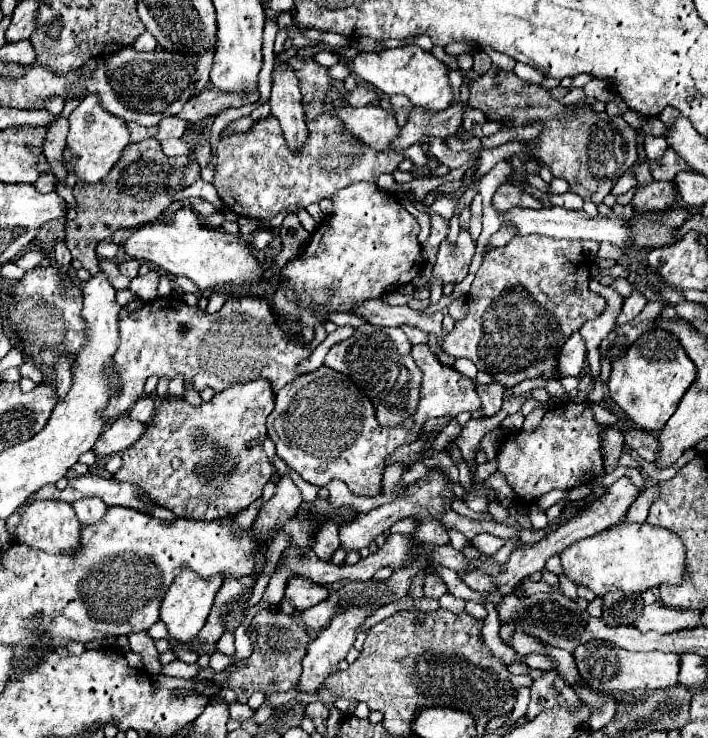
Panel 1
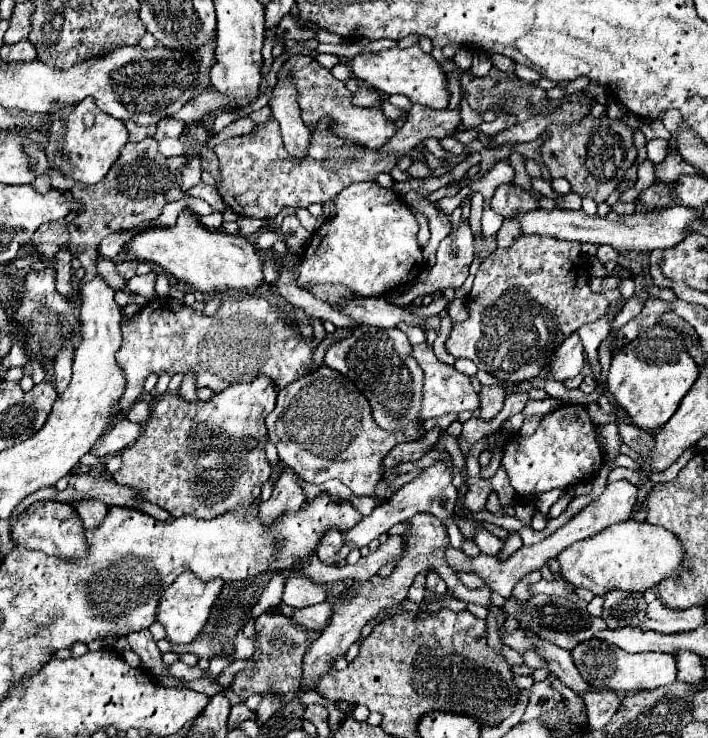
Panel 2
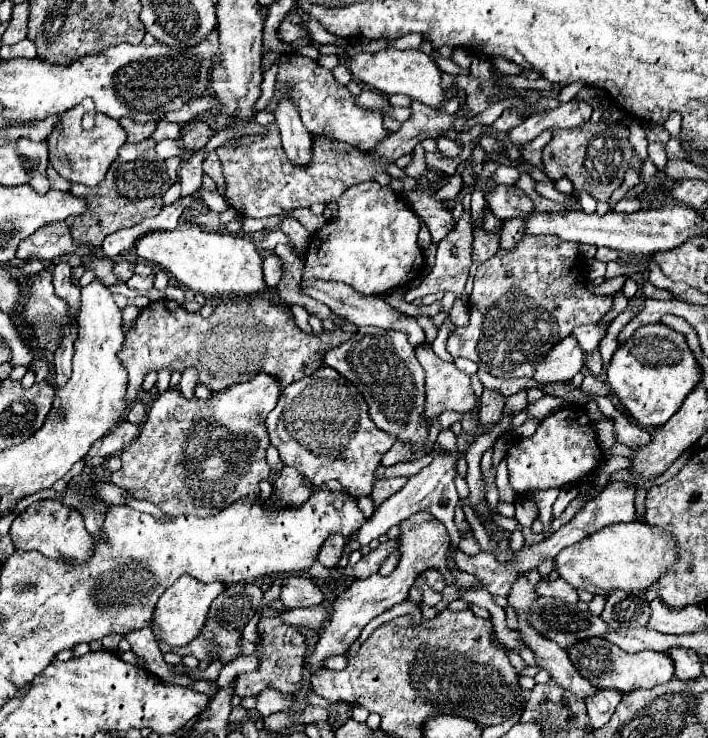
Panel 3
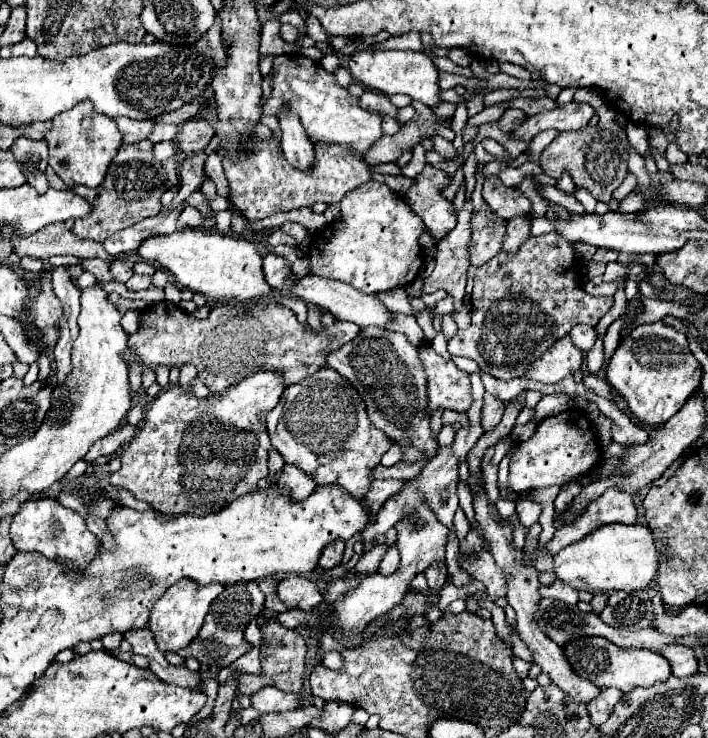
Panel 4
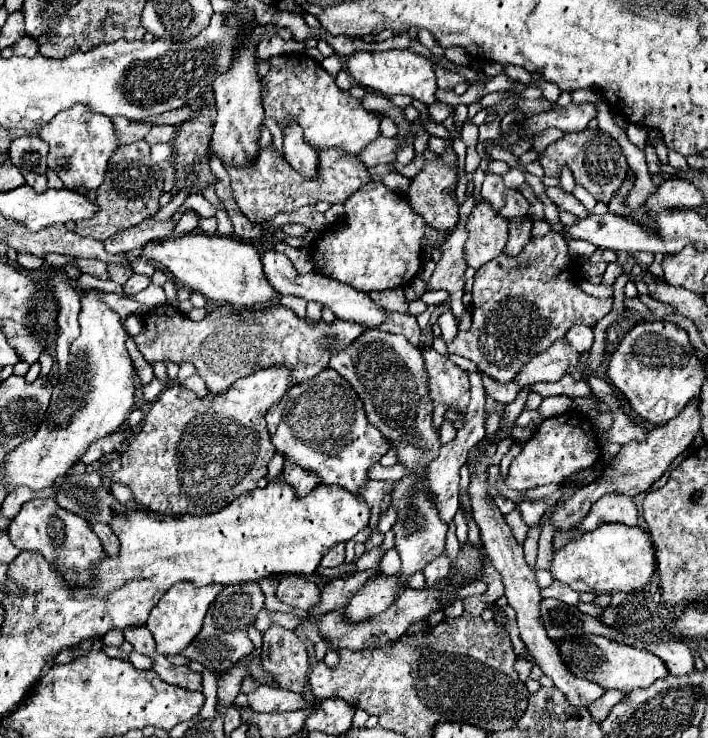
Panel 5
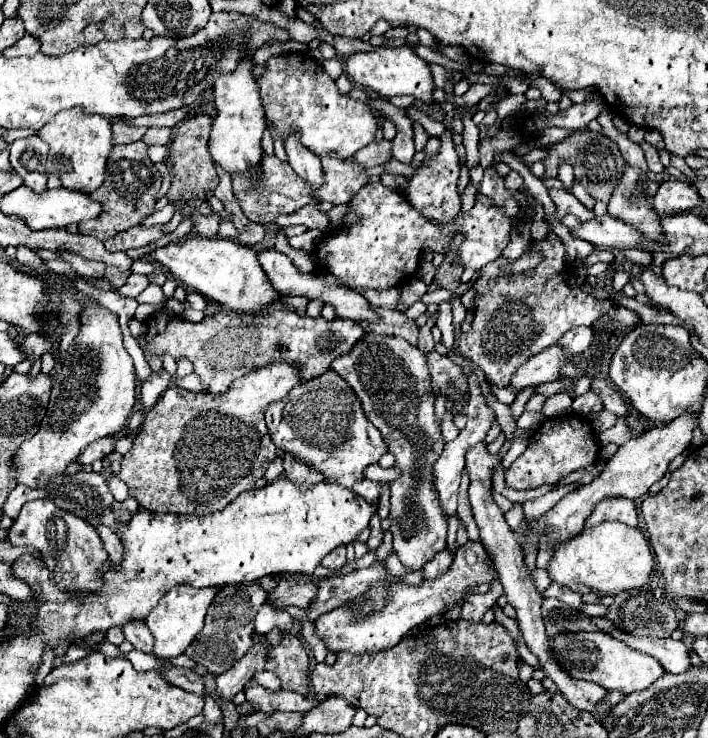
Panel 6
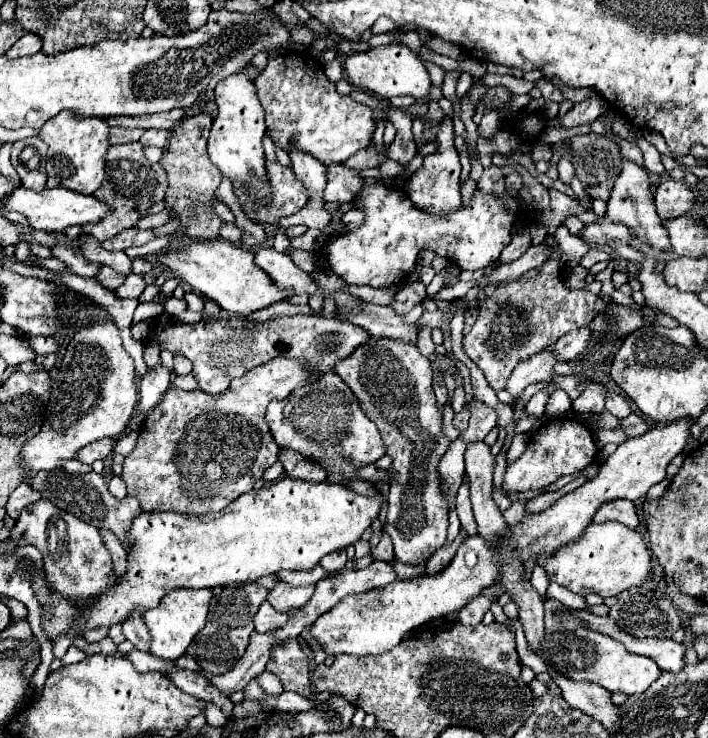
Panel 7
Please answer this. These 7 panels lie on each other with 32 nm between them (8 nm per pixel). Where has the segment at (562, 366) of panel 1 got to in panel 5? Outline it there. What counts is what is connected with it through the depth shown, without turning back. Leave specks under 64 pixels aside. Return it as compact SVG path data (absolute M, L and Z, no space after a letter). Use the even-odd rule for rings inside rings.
M564 338L552 344L540 356L534 356L516 376L516 380L526 386L532 382L558 382L568 374L570 368L576 368L580 362L580 352L576 352Z

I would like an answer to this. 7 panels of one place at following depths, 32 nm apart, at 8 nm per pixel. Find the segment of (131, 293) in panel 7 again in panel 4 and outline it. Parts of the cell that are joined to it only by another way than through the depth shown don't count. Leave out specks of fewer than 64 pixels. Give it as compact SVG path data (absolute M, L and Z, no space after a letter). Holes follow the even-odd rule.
M134 274L128 282L126 282L128 290L146 290L152 286L152 276L138 276Z

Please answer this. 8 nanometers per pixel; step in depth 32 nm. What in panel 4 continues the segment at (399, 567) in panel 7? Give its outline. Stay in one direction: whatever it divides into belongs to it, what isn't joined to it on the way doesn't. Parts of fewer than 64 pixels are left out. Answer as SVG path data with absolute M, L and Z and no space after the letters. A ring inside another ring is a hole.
M390 548L388 550L388 554L384 556L384 560L380 562L380 574L382 576L388 576L388 574L392 574L396 568L398 568L398 564L400 564L400 556L398 556L398 550L396 548Z

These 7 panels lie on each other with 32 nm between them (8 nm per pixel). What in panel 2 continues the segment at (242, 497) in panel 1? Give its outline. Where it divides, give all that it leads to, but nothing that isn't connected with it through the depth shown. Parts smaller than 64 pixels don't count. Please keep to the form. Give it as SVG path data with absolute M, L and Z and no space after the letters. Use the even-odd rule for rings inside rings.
M258 376L248 384L230 384L208 402L186 402L182 396L164 394L154 404L144 434L130 448L122 450L122 466L112 474L112 480L138 488L144 500L158 504L174 518L196 516L210 520L232 508L252 504L272 474L272 466L264 454L264 442L268 438L264 418L274 410L274 404L276 388L266 376Z

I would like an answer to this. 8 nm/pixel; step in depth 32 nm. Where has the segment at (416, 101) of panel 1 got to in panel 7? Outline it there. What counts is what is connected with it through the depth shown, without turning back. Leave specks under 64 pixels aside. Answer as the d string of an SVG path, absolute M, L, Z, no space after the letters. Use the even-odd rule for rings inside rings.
M388 44L388 46L378 46L368 52L356 52L346 58L346 74L348 80L362 90L368 90L382 100L388 100L392 96L414 96L416 100L426 100L430 102L430 74L424 66L424 62L414 54L408 46L404 44Z

